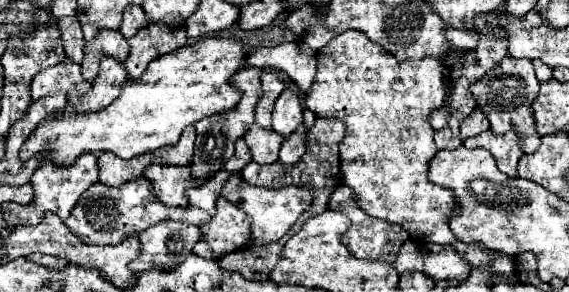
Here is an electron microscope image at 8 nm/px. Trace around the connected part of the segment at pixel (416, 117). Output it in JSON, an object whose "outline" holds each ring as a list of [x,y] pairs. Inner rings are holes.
{"outline":[[[346,30],[332,38],[324,48],[318,50],[318,72],[310,92],[306,94],[306,108],[316,116],[342,118],[346,124],[346,134],[340,144],[340,172],[344,172],[342,182],[352,188],[354,200],[360,210],[368,216],[388,220],[402,226],[414,242],[434,242],[434,244],[454,244],[458,252],[464,254],[472,268],[486,266],[494,252],[482,248],[480,244],[462,244],[454,238],[448,228],[448,216],[454,212],[454,196],[450,190],[428,182],[428,160],[436,154],[436,144],[432,140],[434,130],[428,124],[428,114],[440,108],[446,100],[446,82],[442,76],[442,58],[422,58],[410,62],[398,62],[384,48],[370,42],[362,32]]]}

